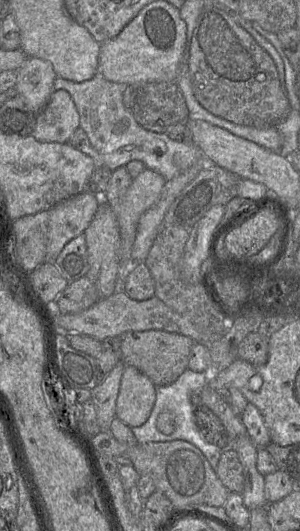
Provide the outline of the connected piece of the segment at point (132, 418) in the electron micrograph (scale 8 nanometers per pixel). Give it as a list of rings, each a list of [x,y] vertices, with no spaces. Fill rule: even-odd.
[[[126,365],[116,401],[116,418],[130,428],[143,425],[156,400],[156,386],[136,367]]]

